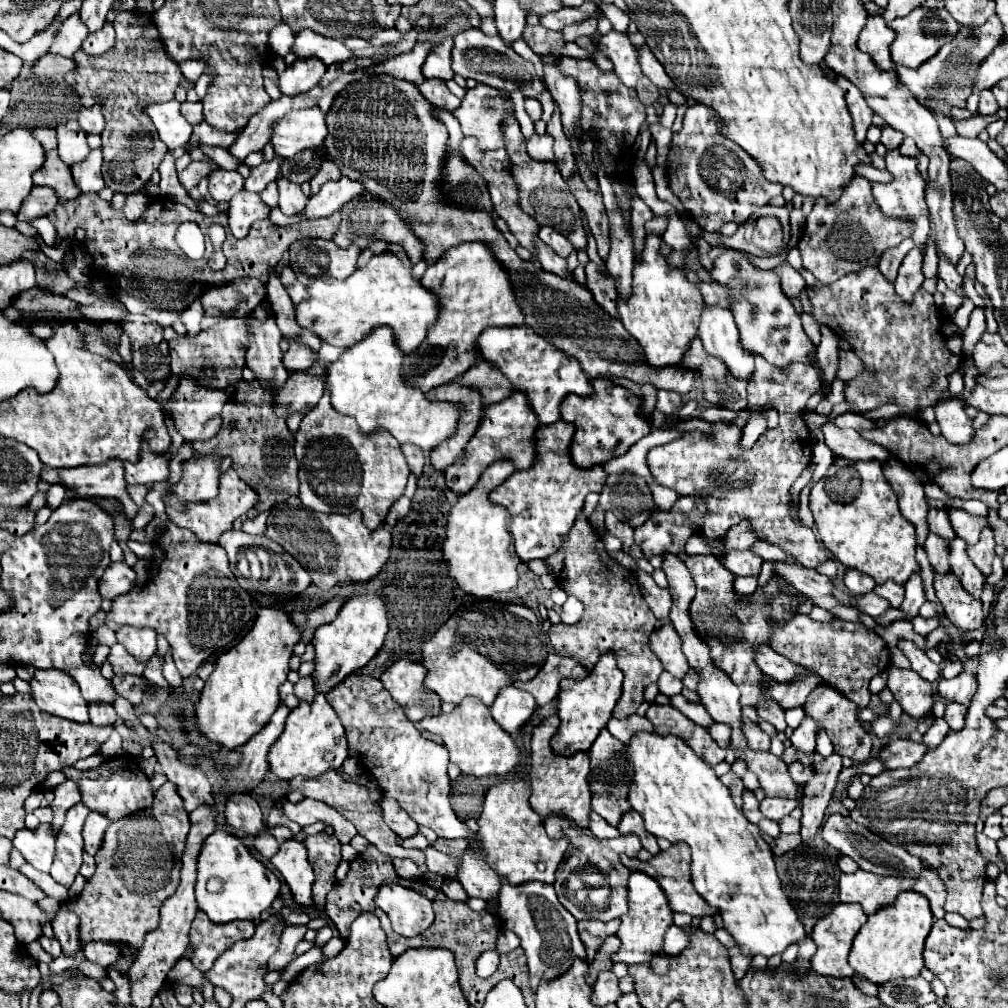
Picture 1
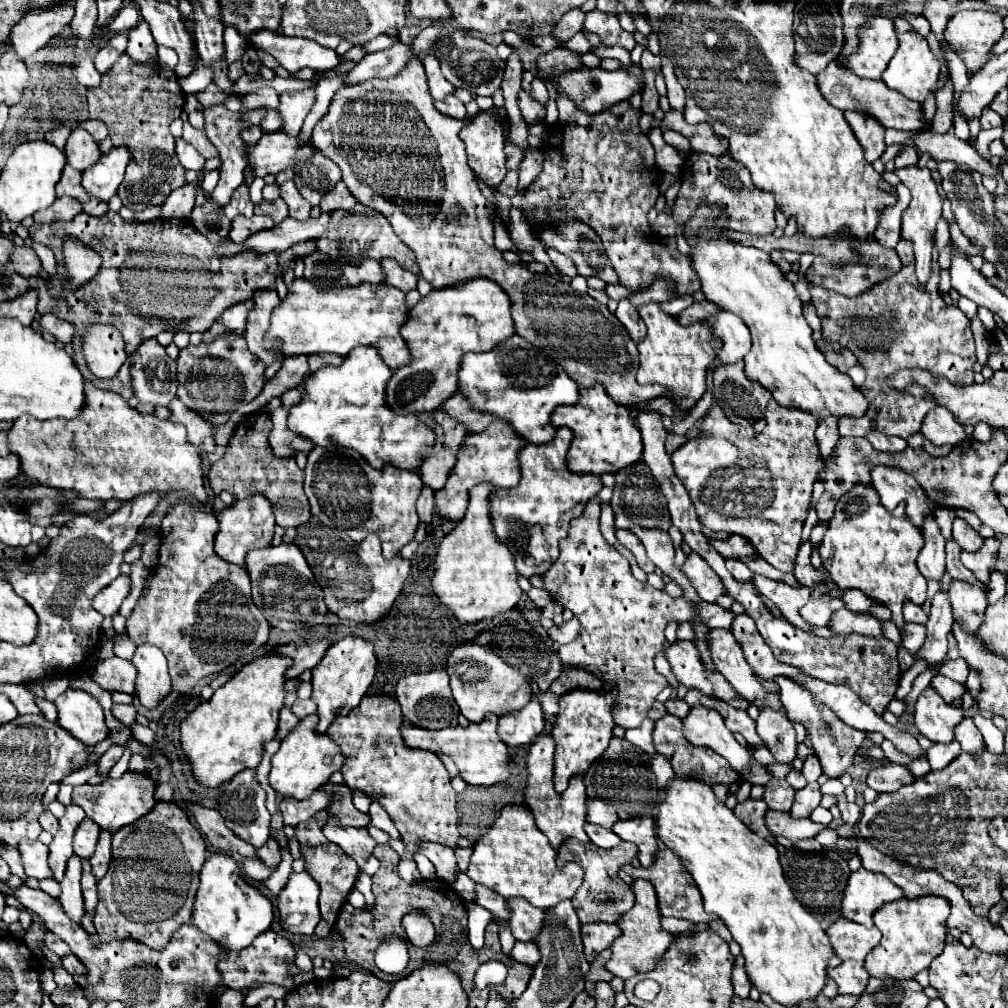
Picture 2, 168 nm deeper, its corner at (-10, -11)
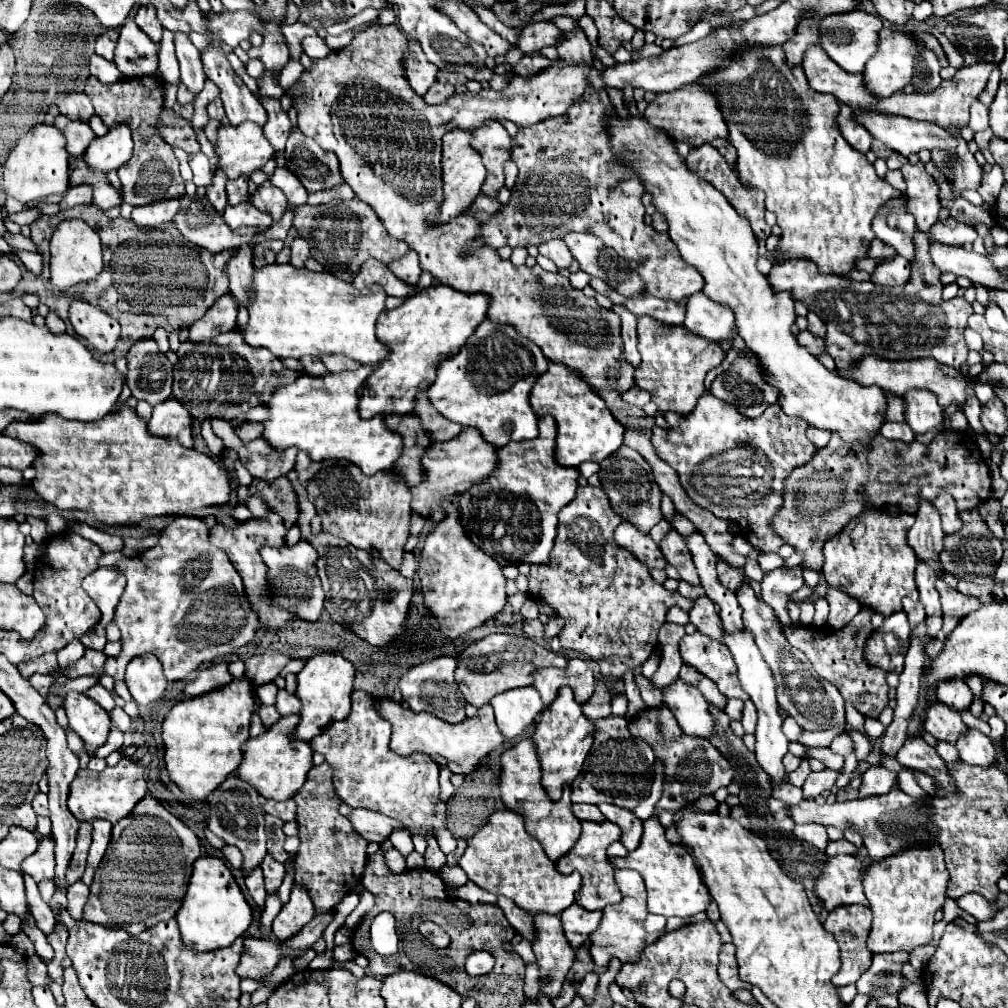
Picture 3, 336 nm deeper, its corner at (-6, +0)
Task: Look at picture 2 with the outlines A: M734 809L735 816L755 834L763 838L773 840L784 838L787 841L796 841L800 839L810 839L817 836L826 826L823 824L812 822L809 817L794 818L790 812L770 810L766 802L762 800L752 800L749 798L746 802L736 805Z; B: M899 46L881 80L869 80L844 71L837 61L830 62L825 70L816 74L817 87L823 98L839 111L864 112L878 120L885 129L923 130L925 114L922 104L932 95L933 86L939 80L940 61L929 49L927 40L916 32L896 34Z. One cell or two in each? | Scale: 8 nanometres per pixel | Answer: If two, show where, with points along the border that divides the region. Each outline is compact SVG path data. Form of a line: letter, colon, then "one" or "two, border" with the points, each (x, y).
A: two, border (770, 810), (765, 815), (765, 822), (773, 837)
B: two, border (881, 79), (888, 87), (899, 91), (909, 99), (917, 100), (921, 104)

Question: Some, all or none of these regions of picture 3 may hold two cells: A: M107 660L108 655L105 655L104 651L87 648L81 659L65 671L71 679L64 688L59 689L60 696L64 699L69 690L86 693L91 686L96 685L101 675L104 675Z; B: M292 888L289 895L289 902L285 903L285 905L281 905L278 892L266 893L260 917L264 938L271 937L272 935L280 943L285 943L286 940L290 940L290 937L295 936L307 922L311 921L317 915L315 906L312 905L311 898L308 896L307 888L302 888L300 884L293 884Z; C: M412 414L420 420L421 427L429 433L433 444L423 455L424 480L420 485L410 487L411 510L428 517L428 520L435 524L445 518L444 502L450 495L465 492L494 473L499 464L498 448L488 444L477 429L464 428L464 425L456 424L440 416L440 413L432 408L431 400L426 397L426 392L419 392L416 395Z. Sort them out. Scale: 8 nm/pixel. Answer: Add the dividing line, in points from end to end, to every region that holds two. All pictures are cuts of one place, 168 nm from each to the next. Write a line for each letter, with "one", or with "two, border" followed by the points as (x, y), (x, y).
A: two, border (71, 678), (91, 675), (97, 680)
B: two, border (283, 905), (271, 922), (271, 934)
C: two, border (464, 428), (455, 436), (433, 442)

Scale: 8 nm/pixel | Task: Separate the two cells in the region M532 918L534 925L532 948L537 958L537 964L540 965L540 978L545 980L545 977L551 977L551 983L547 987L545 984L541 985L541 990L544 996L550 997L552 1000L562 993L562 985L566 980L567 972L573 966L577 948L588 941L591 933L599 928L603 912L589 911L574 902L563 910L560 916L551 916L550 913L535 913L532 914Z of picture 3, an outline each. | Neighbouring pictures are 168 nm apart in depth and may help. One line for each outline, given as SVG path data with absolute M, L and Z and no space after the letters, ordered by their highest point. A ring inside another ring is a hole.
M572 903L560 913L564 936L574 950L589 940L591 933L599 928L603 912L589 911L578 903Z
M550 913L532 914L534 925L533 953L540 965L540 978L551 977L551 983L541 985L544 996L551 1000L562 993L562 985L572 968L576 950L564 936L560 916Z

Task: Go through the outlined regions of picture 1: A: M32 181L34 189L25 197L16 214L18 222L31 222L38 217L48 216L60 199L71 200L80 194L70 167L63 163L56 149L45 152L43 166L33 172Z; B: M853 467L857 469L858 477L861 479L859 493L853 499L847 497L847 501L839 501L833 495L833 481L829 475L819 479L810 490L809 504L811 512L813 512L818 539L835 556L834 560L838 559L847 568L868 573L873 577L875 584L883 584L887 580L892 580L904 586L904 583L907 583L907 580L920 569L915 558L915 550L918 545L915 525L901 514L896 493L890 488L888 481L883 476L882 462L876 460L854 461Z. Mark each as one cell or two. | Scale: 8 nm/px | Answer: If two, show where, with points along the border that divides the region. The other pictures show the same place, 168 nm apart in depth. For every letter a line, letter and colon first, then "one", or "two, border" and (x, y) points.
A: two, border (34, 186), (49, 186), (56, 193), (59, 200)
B: one

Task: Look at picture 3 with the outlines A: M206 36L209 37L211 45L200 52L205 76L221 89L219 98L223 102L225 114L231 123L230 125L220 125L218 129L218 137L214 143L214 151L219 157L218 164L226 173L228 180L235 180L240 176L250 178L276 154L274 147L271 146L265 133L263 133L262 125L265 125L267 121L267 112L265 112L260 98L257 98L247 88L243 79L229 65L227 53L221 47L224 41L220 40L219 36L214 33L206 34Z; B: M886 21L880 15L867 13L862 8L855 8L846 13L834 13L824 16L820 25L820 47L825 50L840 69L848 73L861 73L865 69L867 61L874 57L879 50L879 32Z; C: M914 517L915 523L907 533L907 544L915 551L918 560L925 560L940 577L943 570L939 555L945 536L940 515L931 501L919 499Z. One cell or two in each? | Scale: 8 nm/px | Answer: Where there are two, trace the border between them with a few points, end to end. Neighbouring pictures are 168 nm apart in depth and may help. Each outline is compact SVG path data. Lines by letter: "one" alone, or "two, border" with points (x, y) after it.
A: two, border (230, 125), (247, 120), (261, 125)
B: one
C: one

